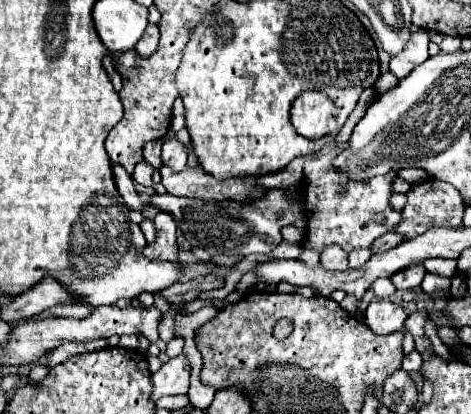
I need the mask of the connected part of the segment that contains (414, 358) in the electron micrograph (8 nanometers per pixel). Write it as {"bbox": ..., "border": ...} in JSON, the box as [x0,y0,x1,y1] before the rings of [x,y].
{"bbox":[403,350,423,372],"border":[[[415,350],[411,354],[407,354],[407,356],[403,356],[403,370],[405,372],[419,372],[421,364],[423,364],[423,358]]]}

